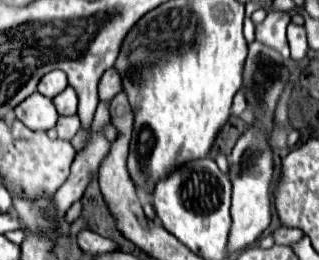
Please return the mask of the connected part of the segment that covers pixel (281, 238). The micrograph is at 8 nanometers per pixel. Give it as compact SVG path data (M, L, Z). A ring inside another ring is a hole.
M281 226L281 228L277 228L277 230L273 232L275 244L293 244L293 242L297 242L301 236L303 236L301 230L297 230L297 228L287 228L287 226Z

